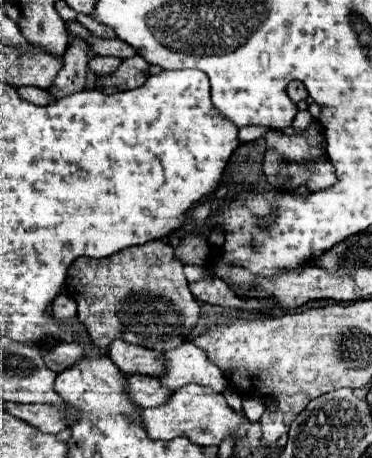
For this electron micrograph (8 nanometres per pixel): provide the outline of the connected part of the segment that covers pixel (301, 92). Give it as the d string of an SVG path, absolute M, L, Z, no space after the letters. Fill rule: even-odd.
M293 81L293 83L287 87L287 93L289 93L289 97L291 97L293 101L301 101L301 99L307 99L307 97L309 97L305 85L299 83L299 81Z

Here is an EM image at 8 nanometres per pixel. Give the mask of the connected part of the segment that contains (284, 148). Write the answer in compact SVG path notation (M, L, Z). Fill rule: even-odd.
M267 131L265 143L269 149L277 149L285 159L297 161L297 163L305 163L325 153L325 147L321 141L305 135L285 135L281 131Z

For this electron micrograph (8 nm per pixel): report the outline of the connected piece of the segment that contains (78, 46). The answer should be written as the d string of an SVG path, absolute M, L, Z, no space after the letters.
M71 37L65 53L65 65L59 71L49 93L61 99L75 91L83 91L87 85L87 63L89 63L89 49L77 37Z

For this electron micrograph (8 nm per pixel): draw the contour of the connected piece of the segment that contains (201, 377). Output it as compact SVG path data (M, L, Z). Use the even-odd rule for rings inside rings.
M185 341L177 349L165 351L167 355L167 371L161 377L161 383L169 389L179 389L181 385L199 383L209 385L215 391L225 391L229 381L217 365L207 359L207 353L199 349L193 341Z

